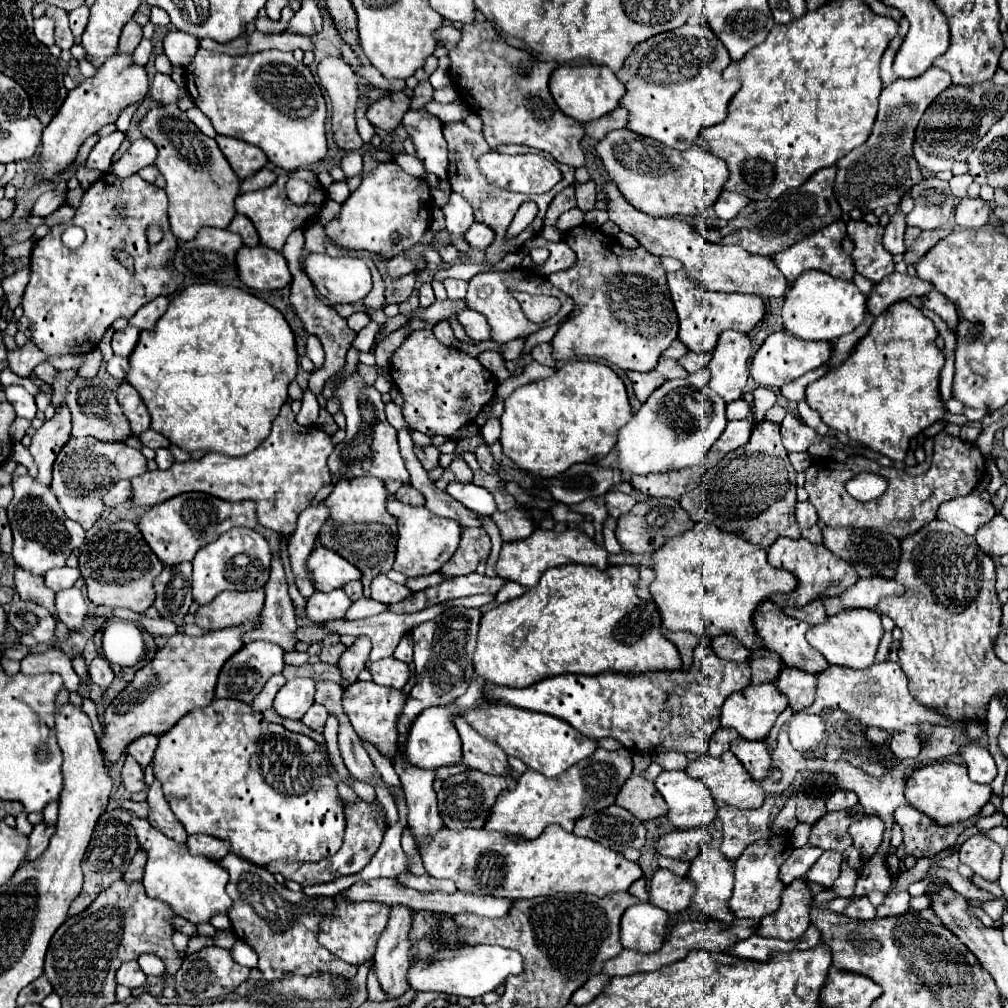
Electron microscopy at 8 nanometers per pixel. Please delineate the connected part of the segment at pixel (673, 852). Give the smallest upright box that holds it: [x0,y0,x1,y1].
[656,828,710,862]

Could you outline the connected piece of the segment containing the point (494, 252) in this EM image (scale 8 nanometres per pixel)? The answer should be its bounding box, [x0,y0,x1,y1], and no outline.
[444,122,574,266]

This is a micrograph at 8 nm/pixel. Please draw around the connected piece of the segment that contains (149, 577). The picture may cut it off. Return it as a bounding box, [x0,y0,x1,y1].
[80,520,164,612]

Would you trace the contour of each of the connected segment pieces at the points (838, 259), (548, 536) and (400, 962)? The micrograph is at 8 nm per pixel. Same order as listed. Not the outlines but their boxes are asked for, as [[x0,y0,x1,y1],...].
[[772,220,856,284],[494,528,608,588],[374,906,412,1000]]

